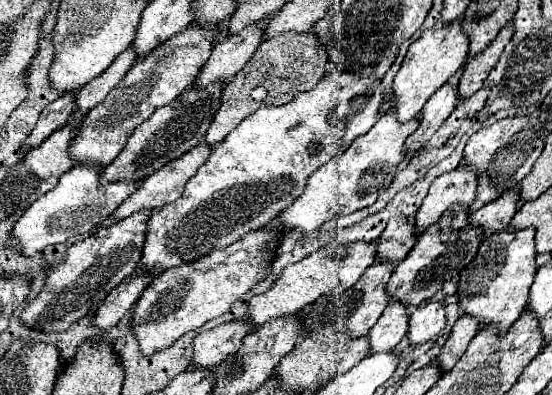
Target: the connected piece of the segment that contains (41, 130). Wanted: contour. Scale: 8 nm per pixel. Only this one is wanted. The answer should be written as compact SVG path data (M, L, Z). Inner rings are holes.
M75 93L71 95L61 95L59 99L55 99L53 103L49 103L41 115L39 115L39 121L35 125L35 129L29 133L29 137L25 139L25 145L29 149L41 145L53 131L57 131L71 115L73 111L73 103L75 103Z

